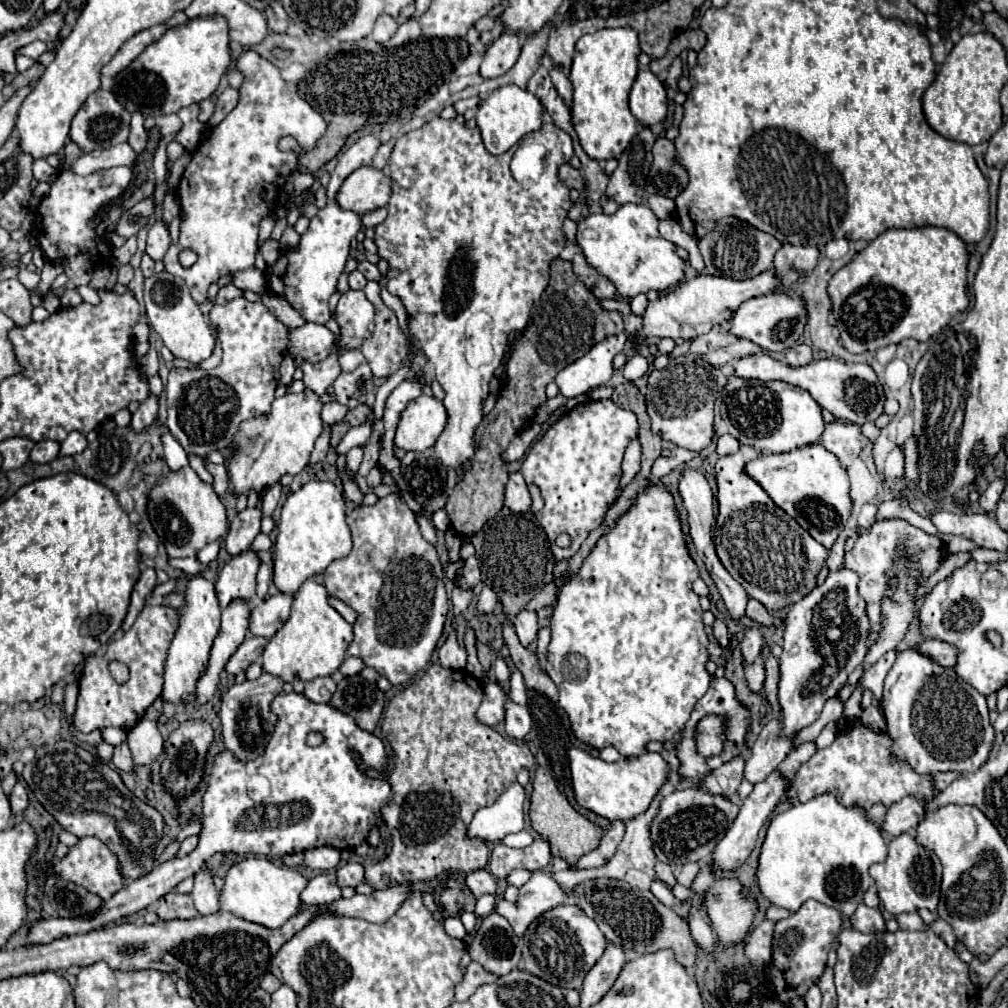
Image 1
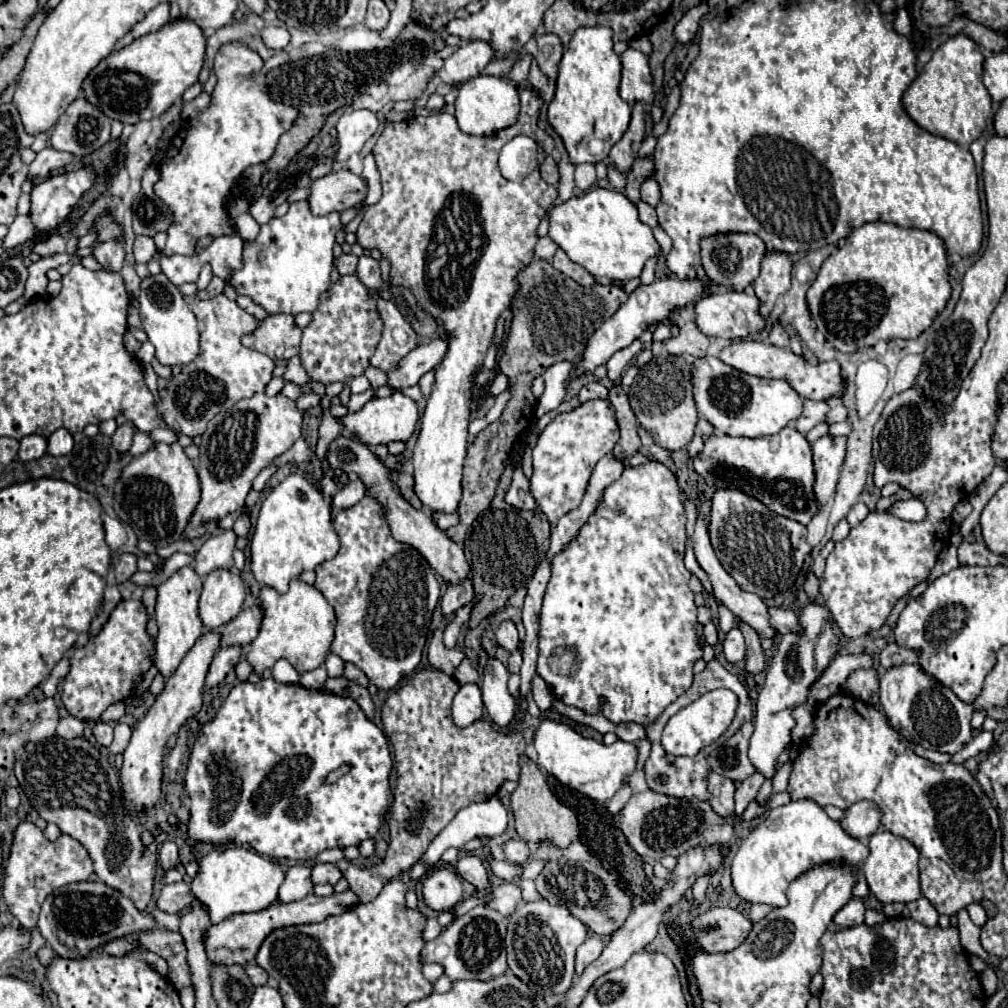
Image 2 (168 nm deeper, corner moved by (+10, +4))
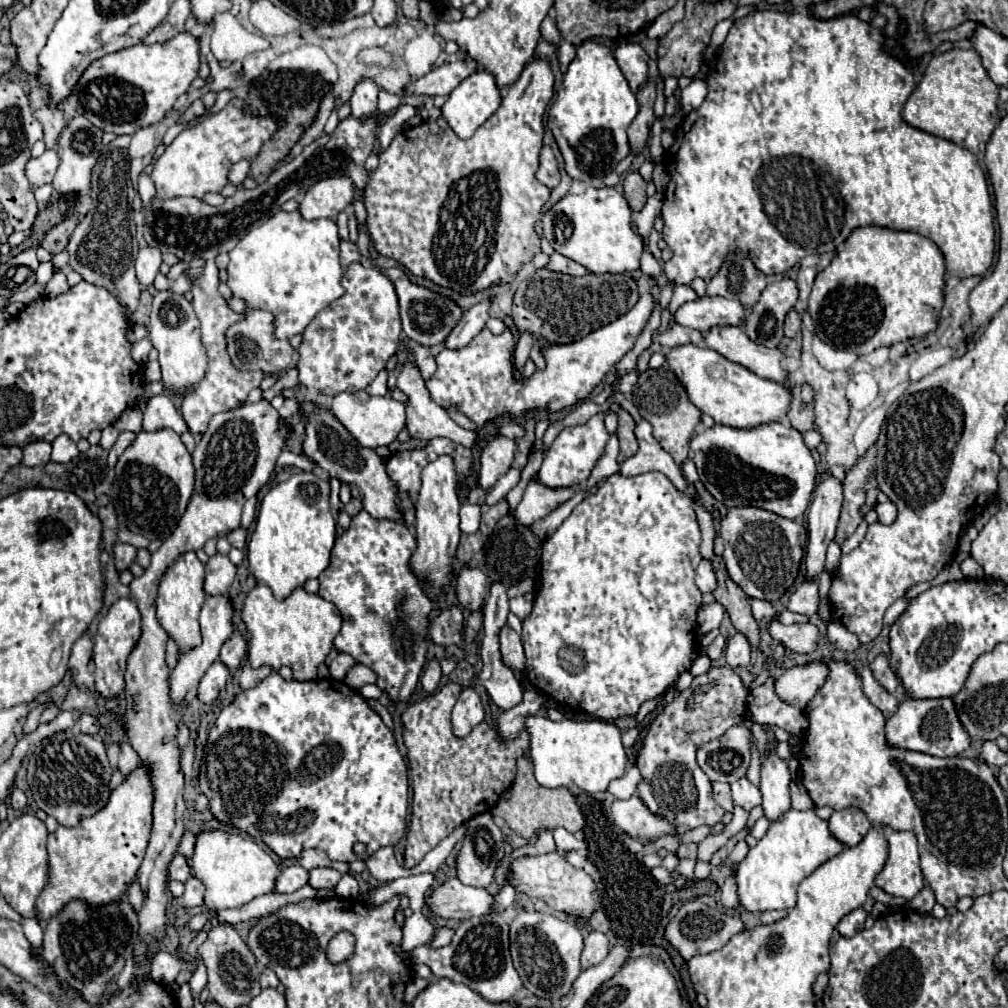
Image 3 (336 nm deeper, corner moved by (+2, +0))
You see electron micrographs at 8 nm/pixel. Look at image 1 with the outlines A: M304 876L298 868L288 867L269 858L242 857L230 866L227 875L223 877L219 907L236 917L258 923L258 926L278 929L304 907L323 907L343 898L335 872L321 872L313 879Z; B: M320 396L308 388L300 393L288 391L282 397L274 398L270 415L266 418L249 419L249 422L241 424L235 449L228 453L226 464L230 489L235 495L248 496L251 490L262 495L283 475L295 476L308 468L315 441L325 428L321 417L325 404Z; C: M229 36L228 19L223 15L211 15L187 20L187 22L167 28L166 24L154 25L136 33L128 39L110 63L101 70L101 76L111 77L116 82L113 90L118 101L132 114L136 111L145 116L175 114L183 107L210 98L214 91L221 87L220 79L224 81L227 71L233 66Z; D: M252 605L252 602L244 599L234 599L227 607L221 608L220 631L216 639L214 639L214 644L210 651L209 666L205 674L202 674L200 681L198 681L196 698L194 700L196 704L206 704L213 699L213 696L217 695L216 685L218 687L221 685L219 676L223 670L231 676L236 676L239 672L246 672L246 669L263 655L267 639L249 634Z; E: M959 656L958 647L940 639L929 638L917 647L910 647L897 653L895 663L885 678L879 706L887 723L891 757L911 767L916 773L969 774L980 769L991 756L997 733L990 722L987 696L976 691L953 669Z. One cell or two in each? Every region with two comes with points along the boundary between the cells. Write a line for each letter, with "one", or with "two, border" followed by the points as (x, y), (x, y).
A: two, border (309, 879), (305, 889), (300, 894), (301, 903), (304, 906)
B: one
C: two, border (167, 28), (159, 38), (149, 44), (113, 78)
D: two, border (248, 633), (225, 663), (225, 669)
E: two, border (916, 647), (937, 662), (952, 668)

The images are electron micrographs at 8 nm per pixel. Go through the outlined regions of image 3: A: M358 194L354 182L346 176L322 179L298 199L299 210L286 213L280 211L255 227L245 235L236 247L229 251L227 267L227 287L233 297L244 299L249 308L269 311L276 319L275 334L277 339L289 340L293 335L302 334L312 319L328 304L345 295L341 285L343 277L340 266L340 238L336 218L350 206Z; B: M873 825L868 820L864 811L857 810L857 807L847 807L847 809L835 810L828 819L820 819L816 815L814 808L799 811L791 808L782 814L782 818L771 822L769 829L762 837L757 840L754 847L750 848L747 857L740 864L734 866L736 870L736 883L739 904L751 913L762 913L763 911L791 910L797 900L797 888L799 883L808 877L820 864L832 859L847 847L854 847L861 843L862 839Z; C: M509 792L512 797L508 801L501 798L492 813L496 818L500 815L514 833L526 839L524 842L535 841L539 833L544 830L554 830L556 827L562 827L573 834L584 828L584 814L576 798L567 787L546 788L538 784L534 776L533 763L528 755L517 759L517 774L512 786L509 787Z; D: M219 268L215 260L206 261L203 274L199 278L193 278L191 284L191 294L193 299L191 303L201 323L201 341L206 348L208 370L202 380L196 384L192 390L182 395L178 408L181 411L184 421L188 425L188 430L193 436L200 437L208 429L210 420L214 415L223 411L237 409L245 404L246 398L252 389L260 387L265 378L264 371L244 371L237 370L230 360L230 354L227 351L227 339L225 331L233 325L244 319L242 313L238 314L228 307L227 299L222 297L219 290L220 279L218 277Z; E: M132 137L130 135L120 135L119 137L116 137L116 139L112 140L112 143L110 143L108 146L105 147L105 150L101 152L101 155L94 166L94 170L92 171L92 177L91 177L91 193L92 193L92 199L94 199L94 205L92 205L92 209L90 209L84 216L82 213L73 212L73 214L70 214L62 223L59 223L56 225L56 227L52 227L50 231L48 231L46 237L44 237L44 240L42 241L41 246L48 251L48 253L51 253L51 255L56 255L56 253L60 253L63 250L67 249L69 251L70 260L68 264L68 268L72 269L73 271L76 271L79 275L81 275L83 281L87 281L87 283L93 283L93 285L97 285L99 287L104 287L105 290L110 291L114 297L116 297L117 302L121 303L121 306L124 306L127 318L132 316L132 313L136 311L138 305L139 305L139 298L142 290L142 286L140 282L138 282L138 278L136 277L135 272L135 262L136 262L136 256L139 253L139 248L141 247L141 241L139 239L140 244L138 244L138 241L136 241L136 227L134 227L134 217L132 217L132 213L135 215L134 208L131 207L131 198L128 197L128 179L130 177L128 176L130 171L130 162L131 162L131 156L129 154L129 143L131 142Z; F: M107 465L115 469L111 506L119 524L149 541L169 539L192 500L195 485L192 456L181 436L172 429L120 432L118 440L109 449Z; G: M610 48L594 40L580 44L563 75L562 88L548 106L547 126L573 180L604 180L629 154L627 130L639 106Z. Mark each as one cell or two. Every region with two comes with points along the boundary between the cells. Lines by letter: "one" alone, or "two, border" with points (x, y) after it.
A: two, border (299, 210), (308, 220), (320, 217), (335, 220)
B: two, border (828, 822), (828, 829), (847, 846)
C: one
D: one
E: two, border (83, 216), (71, 232), (66, 248)
F: two, border (137, 433), (131, 443), (119, 455), (114, 468)
G: one

